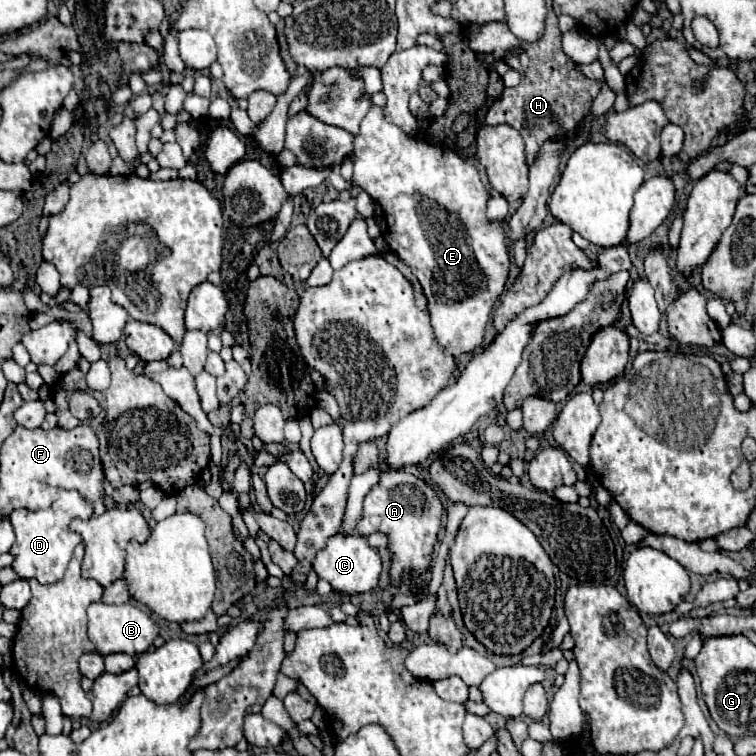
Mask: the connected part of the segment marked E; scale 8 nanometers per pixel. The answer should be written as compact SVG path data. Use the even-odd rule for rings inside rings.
M372 105L360 123L360 133L354 139L352 183L374 199L374 219L382 231L384 241L418 277L428 299L434 335L446 355L460 357L482 347L486 325L492 321L494 305L506 291L510 247L506 239L506 223L490 221L486 217L490 193L480 177L478 167L450 147L430 143L418 133L406 135L398 125L384 117L382 107Z

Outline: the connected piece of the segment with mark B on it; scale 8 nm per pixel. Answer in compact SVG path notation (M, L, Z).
M92 603L88 607L88 637L96 647L96 653L110 655L110 653L126 653L130 657L146 653L158 635L158 625L136 605L106 605L106 603Z

